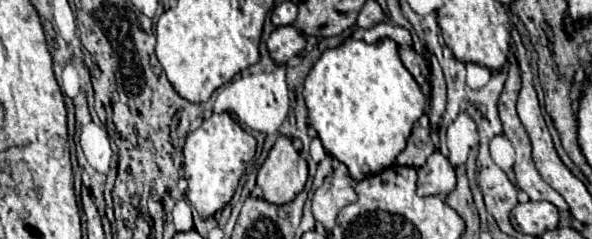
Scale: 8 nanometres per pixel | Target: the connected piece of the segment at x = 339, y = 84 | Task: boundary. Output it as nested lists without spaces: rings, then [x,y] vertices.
[[[348,38],[340,46],[328,48],[306,76],[304,98],[308,108],[308,124],[318,132],[324,150],[348,166],[354,180],[380,174],[384,168],[396,164],[398,154],[406,148],[414,122],[424,114],[426,106],[426,96],[400,62],[398,46],[392,40],[364,44],[364,40]]]

